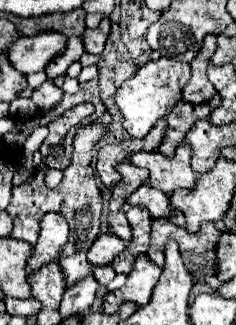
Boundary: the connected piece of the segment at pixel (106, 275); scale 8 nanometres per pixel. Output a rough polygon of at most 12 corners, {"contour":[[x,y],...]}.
{"contour":[[98,266],[92,272],[100,284],[110,284],[116,276],[112,266]]}

